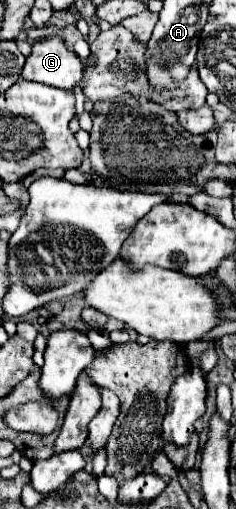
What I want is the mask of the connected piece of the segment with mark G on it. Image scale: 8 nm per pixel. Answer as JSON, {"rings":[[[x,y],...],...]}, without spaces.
{"rings":[[[51,36],[33,44],[21,76],[31,82],[71,90],[81,80],[83,62],[69,50],[59,36]]]}

